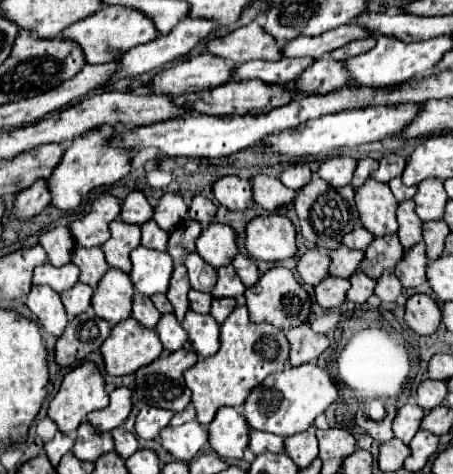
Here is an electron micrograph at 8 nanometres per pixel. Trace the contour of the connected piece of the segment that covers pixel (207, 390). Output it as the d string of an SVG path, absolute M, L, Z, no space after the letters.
M238 302L234 312L220 324L220 350L210 356L210 358L202 358L198 360L192 368L188 368L184 372L184 380L186 380L186 386L192 390L192 404L196 408L196 418L200 424L208 426L216 414L218 408L222 406L242 406L246 396L250 394L250 390L260 384L268 374L274 374L274 372L282 372L282 368L288 366L288 340L284 336L284 332L280 328L274 328L272 324L254 324L250 322L248 318L248 310L246 310L246 304L244 302Z

